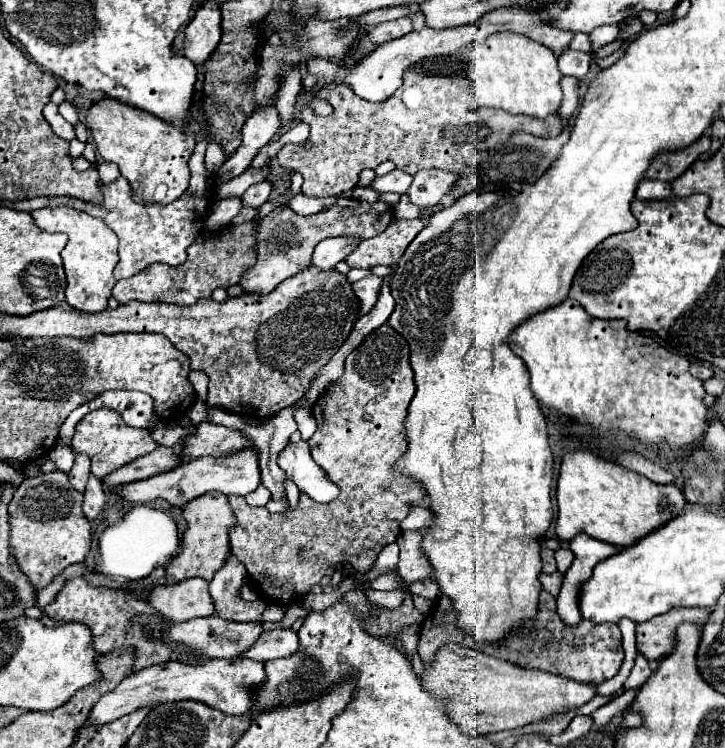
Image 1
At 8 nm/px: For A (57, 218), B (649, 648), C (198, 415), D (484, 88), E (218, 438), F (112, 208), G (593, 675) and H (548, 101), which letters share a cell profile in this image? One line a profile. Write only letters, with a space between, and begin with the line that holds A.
A
B
C
D H
E
F
G

